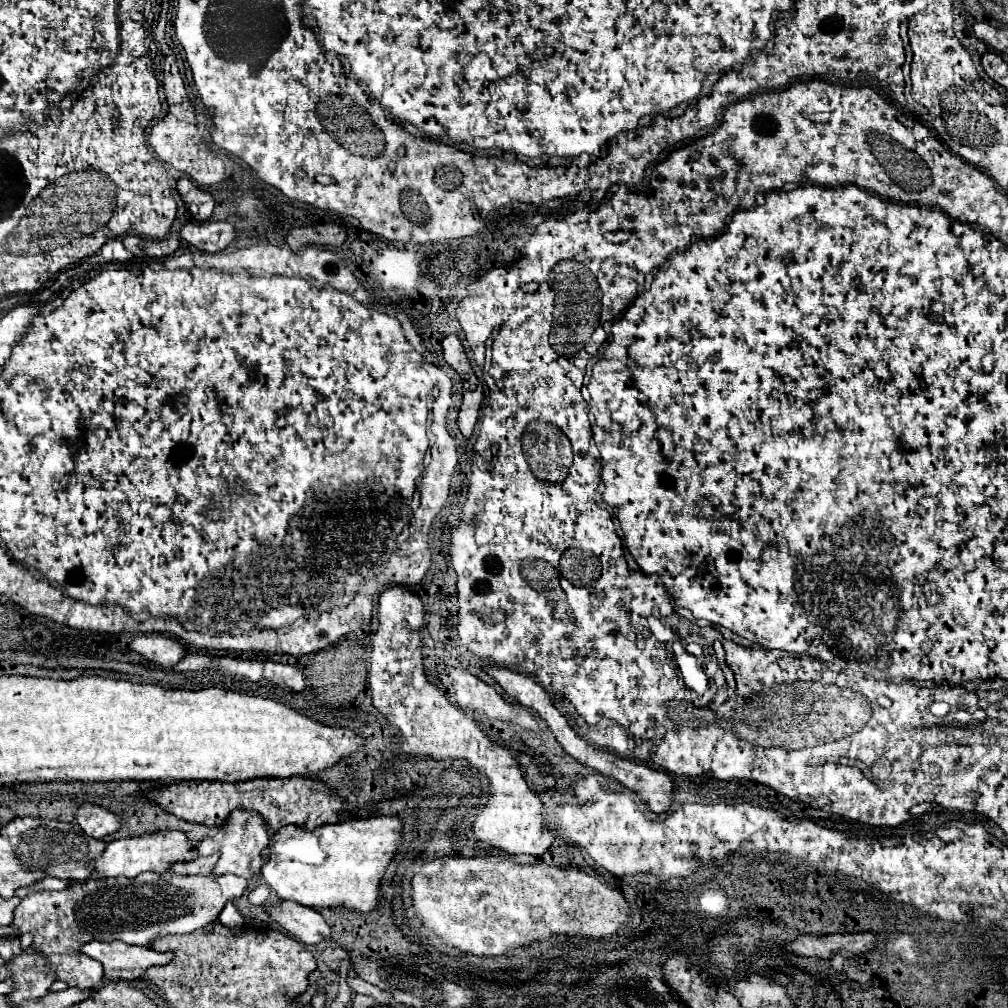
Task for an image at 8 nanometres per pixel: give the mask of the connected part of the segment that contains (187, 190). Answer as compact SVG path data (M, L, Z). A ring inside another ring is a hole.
M178 179L176 189L178 189L178 193L180 193L180 197L182 197L182 201L184 201L186 207L198 205L198 209L200 209L198 215L196 215L198 221L206 221L212 215L214 197L206 189L202 189L200 185L196 185L190 179Z

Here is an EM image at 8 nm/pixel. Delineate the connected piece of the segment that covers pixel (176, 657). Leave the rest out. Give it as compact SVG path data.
M136 635L130 643L130 649L162 667L172 667L186 655L182 643L168 635Z

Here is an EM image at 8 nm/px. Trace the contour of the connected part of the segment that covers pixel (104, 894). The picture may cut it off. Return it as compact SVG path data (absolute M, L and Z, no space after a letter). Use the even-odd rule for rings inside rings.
M142 873L134 879L84 879L64 891L26 895L14 911L16 915L12 925L20 933L34 935L34 947L42 947L48 963L56 967L58 979L66 981L70 987L94 989L102 985L104 971L98 961L80 953L84 943L120 939L124 943L148 947L156 937L192 933L216 921L224 905L240 897L248 887L248 879L232 873L220 877Z

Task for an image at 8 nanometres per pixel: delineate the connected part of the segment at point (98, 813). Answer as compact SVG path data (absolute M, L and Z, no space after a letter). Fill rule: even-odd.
M84 803L76 809L76 821L82 827L82 831L94 839L112 835L122 827L120 813L100 807L100 805L92 805L92 803Z

